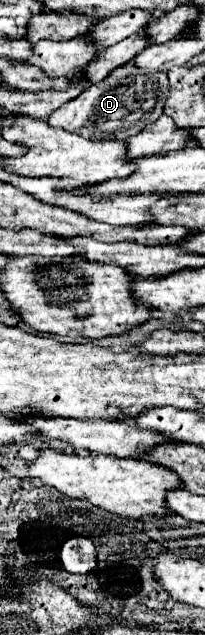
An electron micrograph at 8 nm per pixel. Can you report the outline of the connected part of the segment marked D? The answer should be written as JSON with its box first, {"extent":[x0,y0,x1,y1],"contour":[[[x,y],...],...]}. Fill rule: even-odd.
{"extent":[46,62,170,140],"contour":[[[128,62],[112,70],[102,82],[88,86],[72,102],[66,102],[62,108],[54,110],[46,122],[50,126],[60,126],[68,132],[74,132],[86,140],[124,140],[162,116],[168,94],[170,88],[164,72],[138,70],[134,62]]]}

